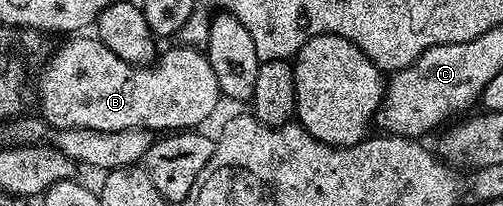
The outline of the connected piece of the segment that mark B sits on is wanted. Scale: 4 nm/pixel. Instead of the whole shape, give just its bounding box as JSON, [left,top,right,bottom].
[38,37,223,133]

